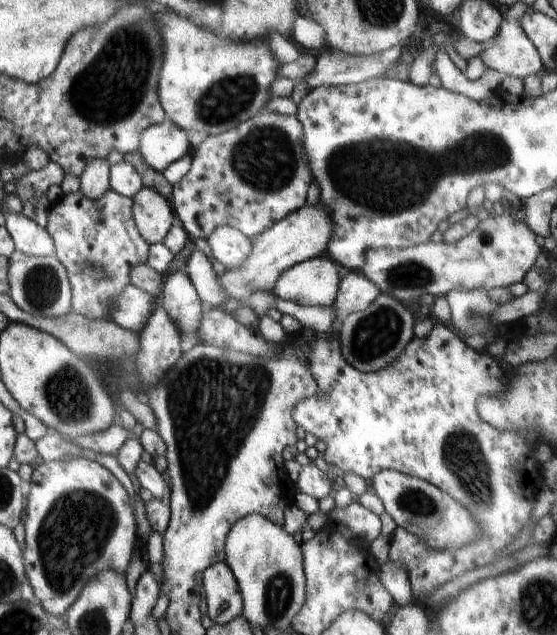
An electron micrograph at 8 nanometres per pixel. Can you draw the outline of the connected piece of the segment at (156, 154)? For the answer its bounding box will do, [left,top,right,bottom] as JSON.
[139,121,190,173]

